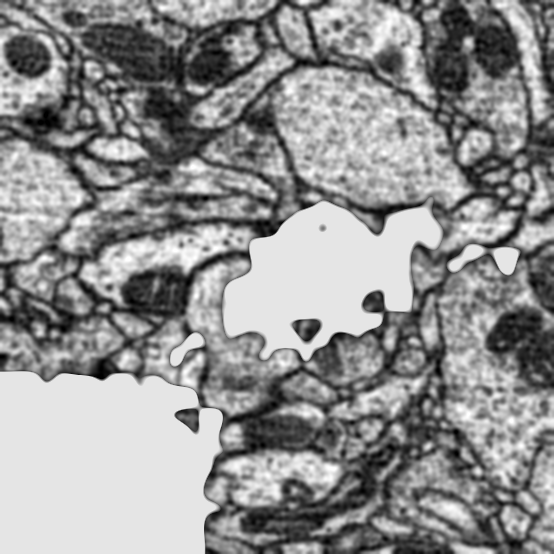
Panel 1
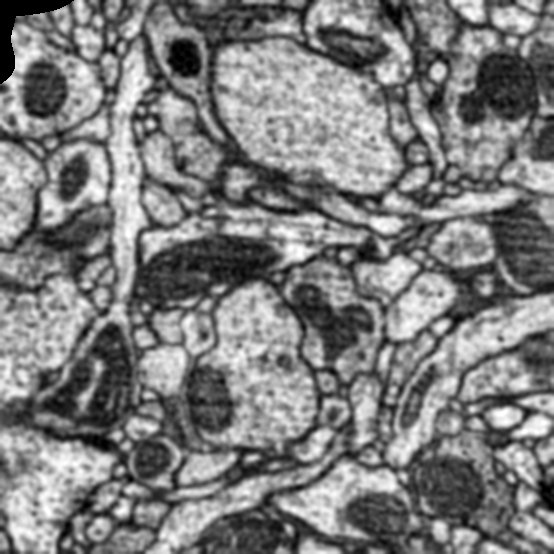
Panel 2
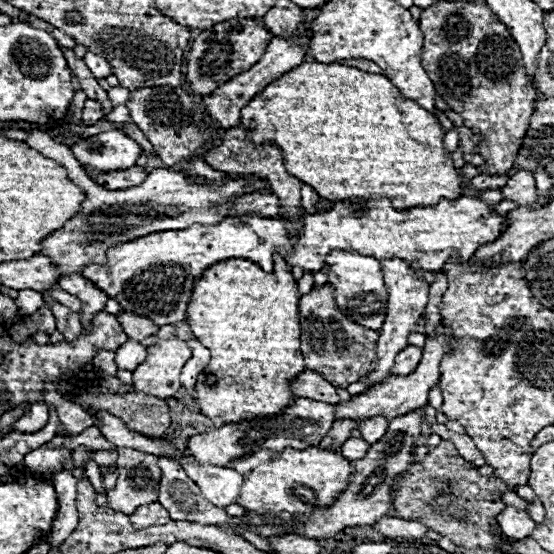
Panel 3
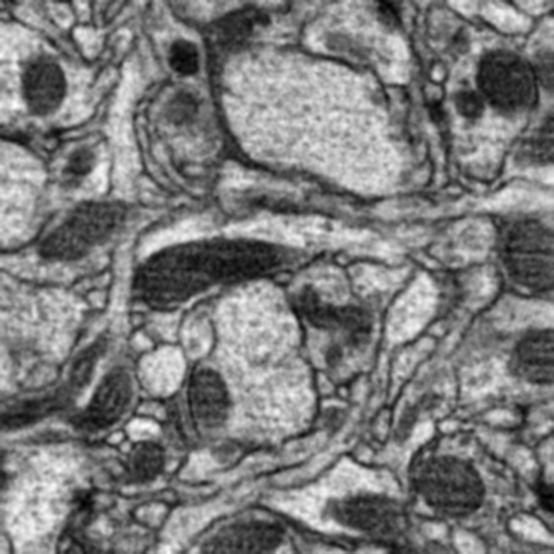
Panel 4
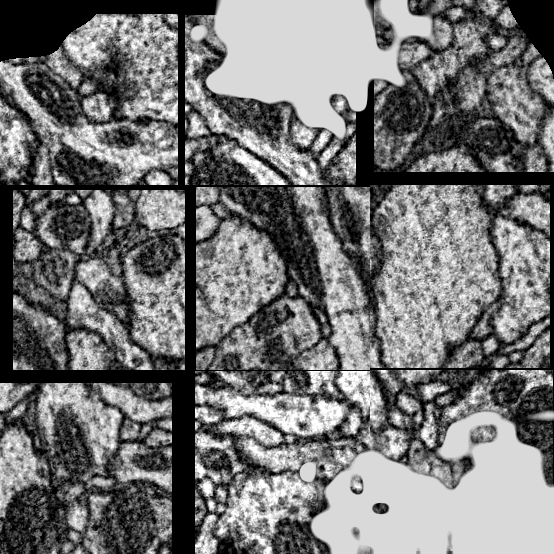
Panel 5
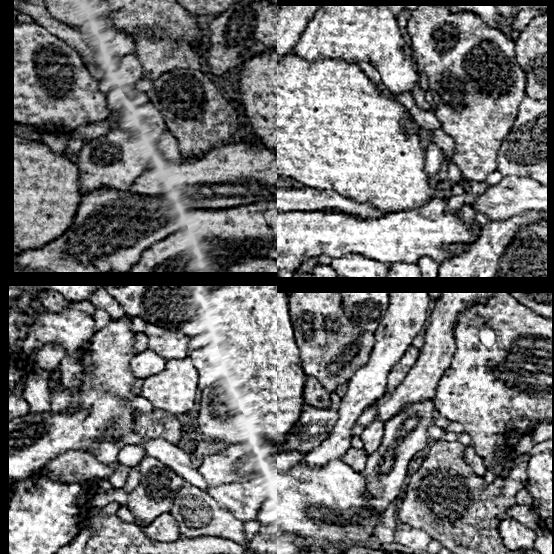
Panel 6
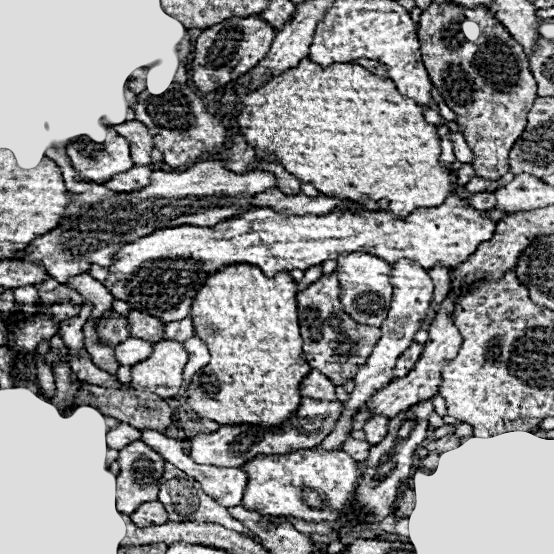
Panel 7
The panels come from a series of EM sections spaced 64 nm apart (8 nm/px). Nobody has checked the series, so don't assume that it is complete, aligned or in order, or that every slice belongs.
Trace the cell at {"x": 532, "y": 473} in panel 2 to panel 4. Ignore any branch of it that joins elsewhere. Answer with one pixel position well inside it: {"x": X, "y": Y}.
{"x": 523, "y": 458}

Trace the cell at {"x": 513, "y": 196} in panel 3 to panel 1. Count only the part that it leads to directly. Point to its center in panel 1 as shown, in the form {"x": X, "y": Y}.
{"x": 522, "y": 180}

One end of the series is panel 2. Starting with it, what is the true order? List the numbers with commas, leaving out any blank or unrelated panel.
2, 4, 5, 6, 7, 3, 1

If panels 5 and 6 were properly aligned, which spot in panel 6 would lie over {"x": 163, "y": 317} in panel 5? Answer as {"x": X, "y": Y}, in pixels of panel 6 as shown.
{"x": 272, "y": 409}

